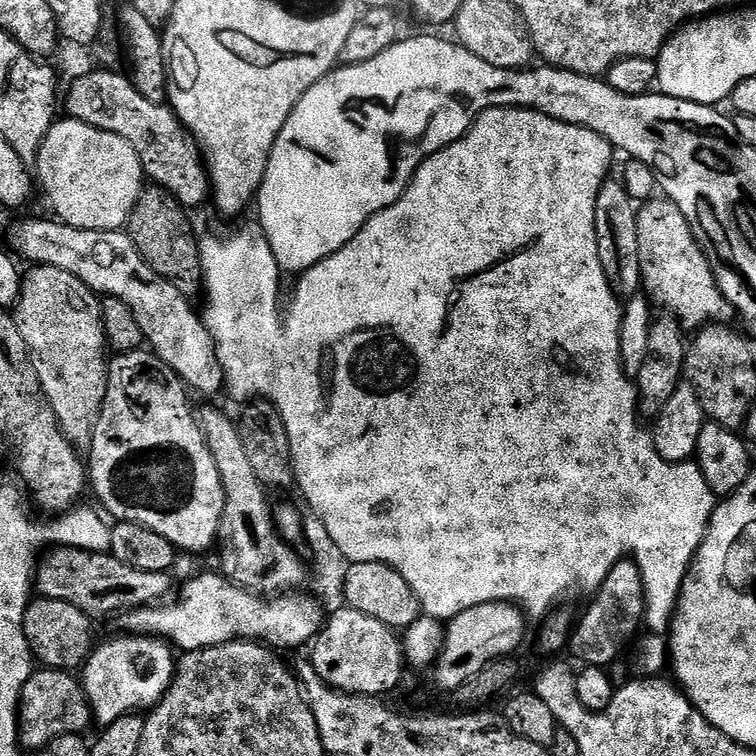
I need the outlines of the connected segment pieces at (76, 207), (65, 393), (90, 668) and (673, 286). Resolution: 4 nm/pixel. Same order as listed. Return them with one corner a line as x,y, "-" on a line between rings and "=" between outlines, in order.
71,118
57,119
46,134
34,161
34,176
44,187
53,213
82,230
121,231
146,187
140,156
126,138
=
32,266
27,270
29,272
23,273
20,282
20,298
14,305
16,329
22,342
28,347
32,369
36,371
42,394
65,439
77,450
91,449
96,419
106,398
110,367
110,349
100,314
101,297
78,282
74,274
66,274
66,270
39,266
=
120,634
117,640
97,643
82,669
84,693
92,708
93,721
107,726
124,716
155,708
168,692
176,673
178,660
172,655
173,649
165,641
151,636
=
653,198
637,211
636,217
640,278
647,299
653,305
661,304
665,313
675,316
688,330
731,321
734,316
732,307
714,278
707,254
692,236
692,227
686,222
682,210
667,198

